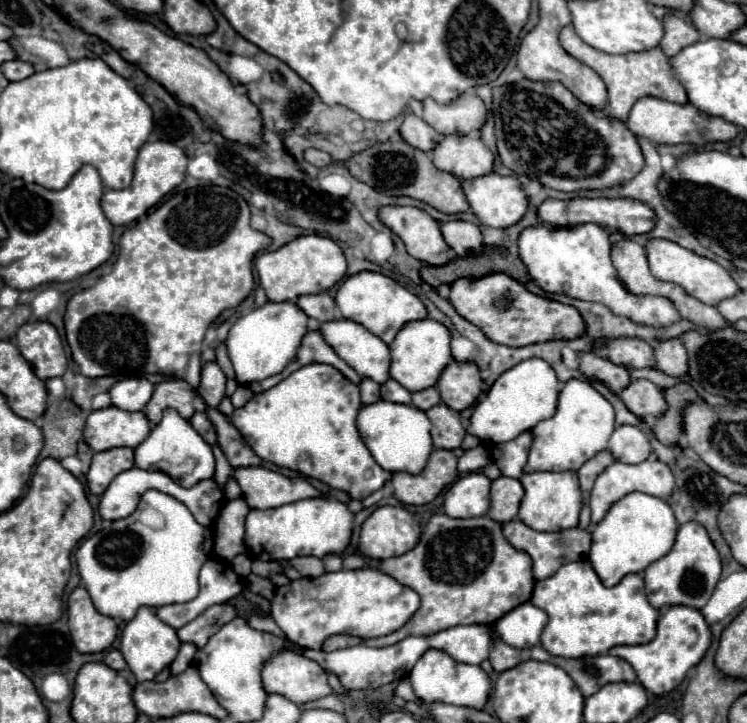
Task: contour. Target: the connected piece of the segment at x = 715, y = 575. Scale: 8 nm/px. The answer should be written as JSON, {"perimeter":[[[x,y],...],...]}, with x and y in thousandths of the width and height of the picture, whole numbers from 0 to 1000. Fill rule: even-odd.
{"perimeter":[[[920,722],[909,728],[904,752],[896,766],[882,772],[880,777],[869,780],[861,791],[863,799],[863,816],[866,816],[866,830],[874,841],[888,841],[888,838],[901,838],[901,835],[917,835],[925,841],[938,844],[946,830],[952,827],[957,808],[965,799],[965,772],[963,763],[957,761],[946,733],[933,725],[933,722]]]}

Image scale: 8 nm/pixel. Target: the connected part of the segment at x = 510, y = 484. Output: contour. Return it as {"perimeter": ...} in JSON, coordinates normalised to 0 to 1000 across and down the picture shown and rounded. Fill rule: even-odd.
{"perimeter":[[[668,658],[665,664],[657,667],[657,700],[655,700],[655,714],[676,725],[692,714],[695,697],[700,689],[700,672],[689,661]]]}

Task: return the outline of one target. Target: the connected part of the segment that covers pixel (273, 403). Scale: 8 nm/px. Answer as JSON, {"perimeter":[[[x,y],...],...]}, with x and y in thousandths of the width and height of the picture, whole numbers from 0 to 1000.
{"perimeter":[[[414,503],[387,517],[371,534],[349,545],[341,545],[328,562],[312,570],[309,586],[323,598],[328,611],[339,620],[339,625],[349,636],[398,650],[408,658],[435,667],[446,678],[465,680],[473,692],[486,692],[494,683],[505,680],[523,661],[523,656],[499,636],[497,625],[491,622],[491,617],[486,614],[478,598],[475,575],[481,564],[483,564],[483,550],[478,531],[467,528],[451,509],[440,503]]]}

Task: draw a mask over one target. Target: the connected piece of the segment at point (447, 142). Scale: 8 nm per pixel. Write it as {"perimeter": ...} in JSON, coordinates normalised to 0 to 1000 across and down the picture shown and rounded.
{"perimeter":[[[641,185],[601,188],[588,196],[585,207],[580,207],[580,227],[614,249],[633,249],[660,238],[663,216],[647,199]]]}

